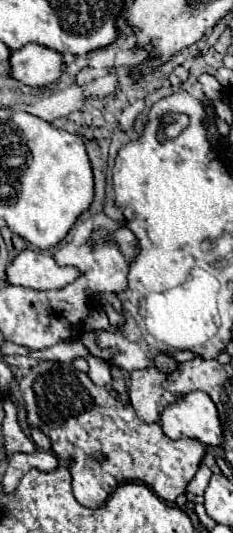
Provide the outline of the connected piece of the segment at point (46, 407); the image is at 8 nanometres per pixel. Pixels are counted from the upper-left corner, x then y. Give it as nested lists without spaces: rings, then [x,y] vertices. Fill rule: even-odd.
[[[39,361],[19,383],[21,397],[27,407],[27,423],[39,427],[53,443],[53,453],[57,459],[67,461],[71,459],[71,475],[73,475],[73,495],[85,507],[99,507],[107,501],[107,497],[123,483],[139,481],[151,487],[165,501],[175,501],[179,495],[187,491],[189,481],[195,477],[199,469],[199,459],[205,455],[205,445],[197,439],[169,439],[159,423],[147,425],[139,419],[135,409],[129,403],[123,403],[109,395],[105,387],[95,385],[87,373],[75,369],[71,363],[57,363],[57,361]],[[99,455],[105,455],[105,461],[97,461]]]

